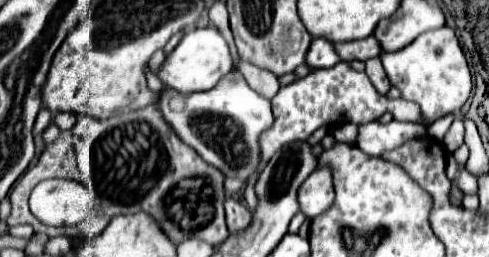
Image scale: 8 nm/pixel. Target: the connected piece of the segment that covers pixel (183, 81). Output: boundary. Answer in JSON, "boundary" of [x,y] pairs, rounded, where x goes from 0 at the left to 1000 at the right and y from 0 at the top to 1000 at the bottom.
{"boundary":[[[425,101],[425,109],[397,109],[376,132],[368,171],[348,202],[348,218],[339,218],[323,280],[323,304],[331,311],[335,335],[348,335],[372,366],[389,366],[438,342],[442,319],[458,304],[470,272],[474,272],[470,187],[446,117],[438,101]]]}

